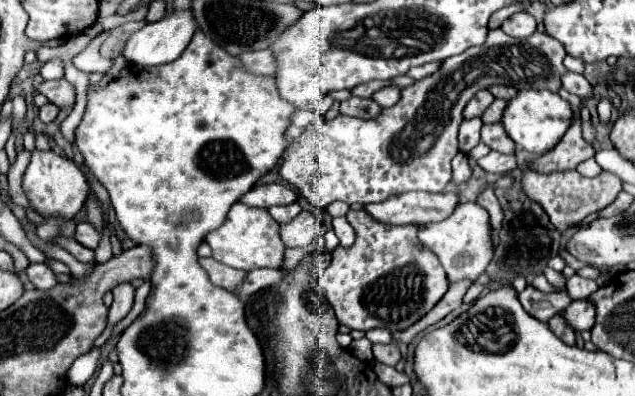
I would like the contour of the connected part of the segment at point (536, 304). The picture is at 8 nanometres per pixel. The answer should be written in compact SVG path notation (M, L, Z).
M527 285L525 291L519 293L519 301L523 305L523 309L539 319L539 321L549 321L553 315L561 313L567 309L567 305L573 301L567 291L553 291L553 293L543 293L539 289L535 289L533 285Z

